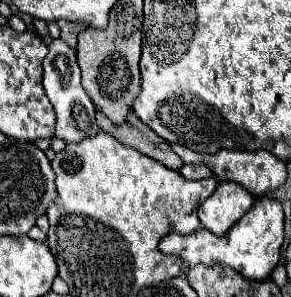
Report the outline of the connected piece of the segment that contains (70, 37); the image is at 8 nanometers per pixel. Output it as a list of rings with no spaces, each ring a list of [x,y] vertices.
[[[58,20],[58,26],[60,26],[60,38],[72,46],[72,50],[76,50],[76,34],[84,28],[84,24],[80,22],[68,22],[68,20]]]

